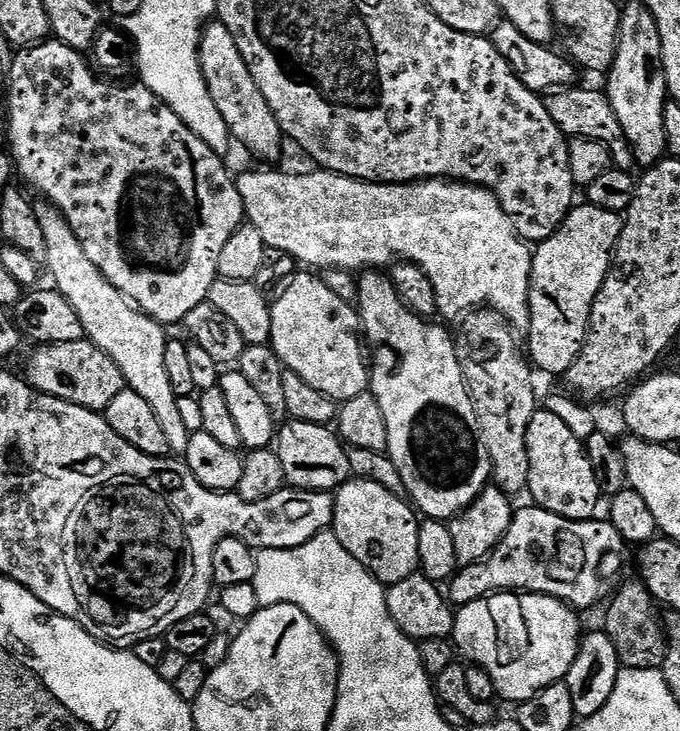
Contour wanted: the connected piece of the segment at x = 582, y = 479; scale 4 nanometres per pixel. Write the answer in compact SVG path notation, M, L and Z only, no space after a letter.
M537 410L526 430L526 450L530 458L526 492L532 495L531 503L535 507L567 520L590 520L597 515L596 507L602 504L598 478L594 478L590 458L584 452L584 441L570 431L562 418L546 410Z

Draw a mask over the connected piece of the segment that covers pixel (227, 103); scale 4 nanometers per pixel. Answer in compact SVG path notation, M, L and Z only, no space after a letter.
M218 18L207 21L200 35L200 65L210 98L214 98L214 106L218 106L218 114L226 121L233 141L249 148L260 160L278 159L280 147L286 144L284 132L278 126L278 118L274 118L274 110L270 110L270 102L262 98L262 90L258 90L254 74L250 74L250 66L246 66L246 58L242 58L234 34L230 34Z

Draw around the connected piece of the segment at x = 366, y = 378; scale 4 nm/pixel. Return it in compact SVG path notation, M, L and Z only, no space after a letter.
M308 275L312 276L293 276L275 297L270 346L285 369L298 374L302 382L310 382L314 390L322 390L322 394L337 402L358 398L358 394L370 388L370 368L362 347L359 311L337 298L319 275Z

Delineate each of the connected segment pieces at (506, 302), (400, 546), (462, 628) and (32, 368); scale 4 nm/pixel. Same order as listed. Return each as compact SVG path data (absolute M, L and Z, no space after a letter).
M312 170L316 172L244 172L235 177L236 189L242 198L244 215L247 223L254 226L262 234L262 242L266 242L268 248L274 250L286 250L301 265L309 264L309 269L323 270L325 268L341 268L343 272L353 274L361 270L384 270L393 262L407 262L416 264L430 278L430 286L434 286L434 294L438 298L440 307L439 315L460 316L480 310L487 305L493 312L503 316L513 329L524 330L528 327L530 318L530 306L528 295L530 294L530 270L532 269L533 249L514 230L510 218L502 210L500 199L490 188L479 184L466 184L458 180L413 180L411 184L371 184L369 180L355 180L349 176L339 176L336 172Z
M349 479L347 484L336 489L336 505L331 531L336 533L338 542L350 550L350 554L381 584L387 586L402 582L419 569L418 530L420 520L413 505L407 499L390 494L378 482Z
M497 592L485 599L475 600L463 605L456 612L456 625L451 634L457 653L465 656L465 661L471 662L477 668L484 668L494 678L496 695L502 701L512 700L513 705L521 704L523 700L534 698L538 690L546 690L546 686L559 684L565 679L574 666L574 658L580 649L582 631L577 609L563 604L553 596L543 596L537 592Z
M87 338L78 342L42 344L35 351L28 360L28 384L42 394L62 398L62 402L103 413L104 408L110 406L110 401L126 387L122 370L118 370L114 358L107 356Z

